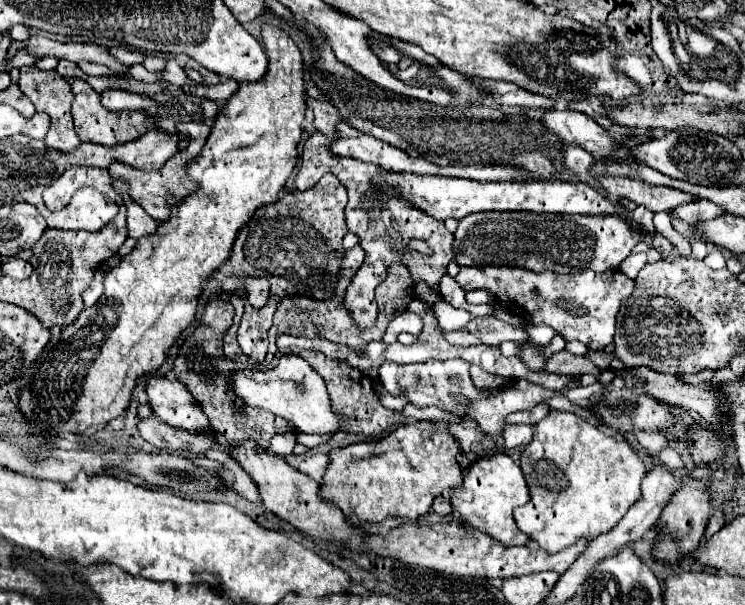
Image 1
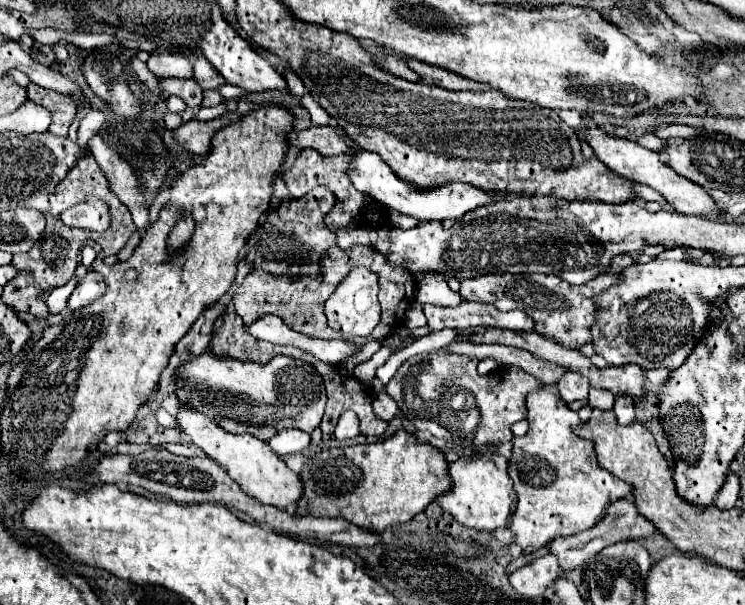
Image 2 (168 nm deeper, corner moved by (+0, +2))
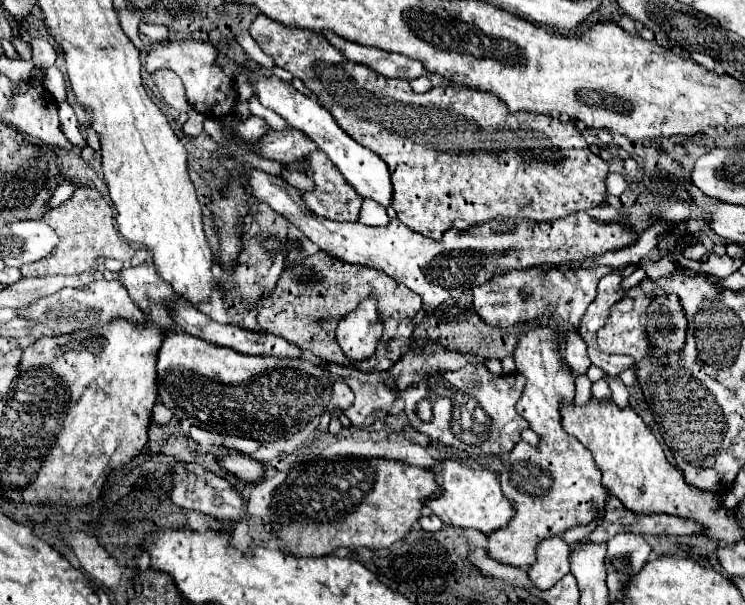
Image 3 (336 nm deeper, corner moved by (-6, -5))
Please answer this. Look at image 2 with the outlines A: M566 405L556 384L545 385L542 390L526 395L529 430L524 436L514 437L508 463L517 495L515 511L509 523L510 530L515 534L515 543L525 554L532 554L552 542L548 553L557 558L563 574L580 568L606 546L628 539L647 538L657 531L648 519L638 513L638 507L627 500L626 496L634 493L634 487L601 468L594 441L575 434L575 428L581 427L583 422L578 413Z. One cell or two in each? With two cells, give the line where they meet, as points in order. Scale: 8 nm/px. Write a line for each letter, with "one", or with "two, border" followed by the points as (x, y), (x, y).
A: two, border (625, 498), (621, 497), (612, 502), (591, 527), (581, 532), (558, 536), (552, 542)

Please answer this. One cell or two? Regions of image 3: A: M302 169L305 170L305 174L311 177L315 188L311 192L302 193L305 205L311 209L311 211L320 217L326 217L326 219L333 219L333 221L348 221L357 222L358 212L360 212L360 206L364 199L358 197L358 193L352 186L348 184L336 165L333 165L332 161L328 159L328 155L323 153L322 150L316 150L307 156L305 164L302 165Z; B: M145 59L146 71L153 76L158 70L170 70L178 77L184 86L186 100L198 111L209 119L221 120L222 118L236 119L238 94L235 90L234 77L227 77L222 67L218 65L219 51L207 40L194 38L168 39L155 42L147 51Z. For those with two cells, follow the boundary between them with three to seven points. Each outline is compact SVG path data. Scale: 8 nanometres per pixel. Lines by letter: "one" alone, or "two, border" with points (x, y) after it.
A: one
B: one

